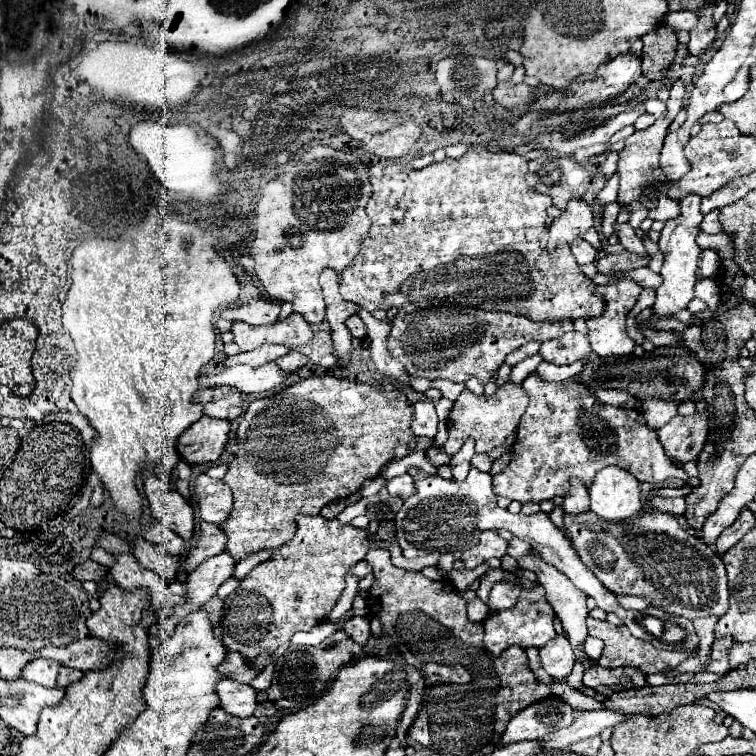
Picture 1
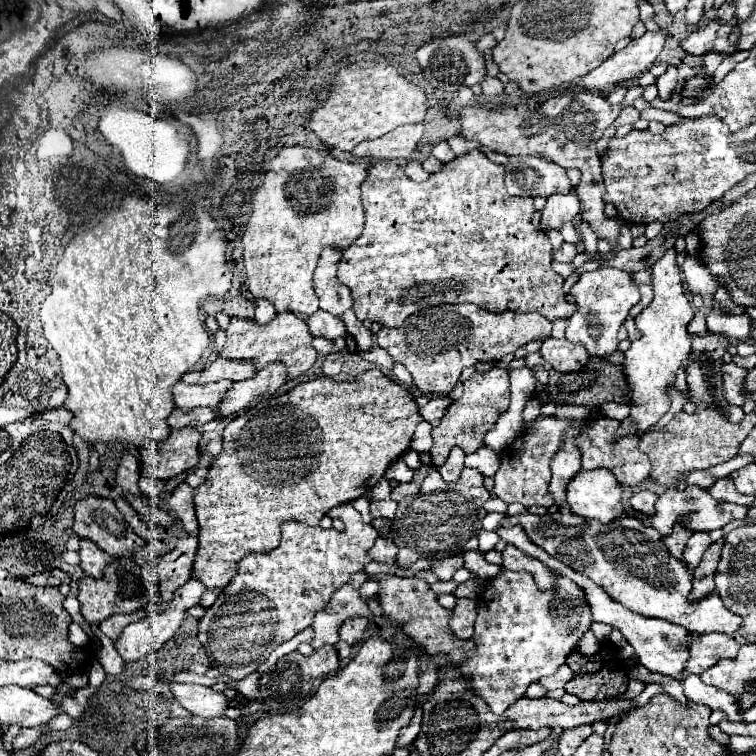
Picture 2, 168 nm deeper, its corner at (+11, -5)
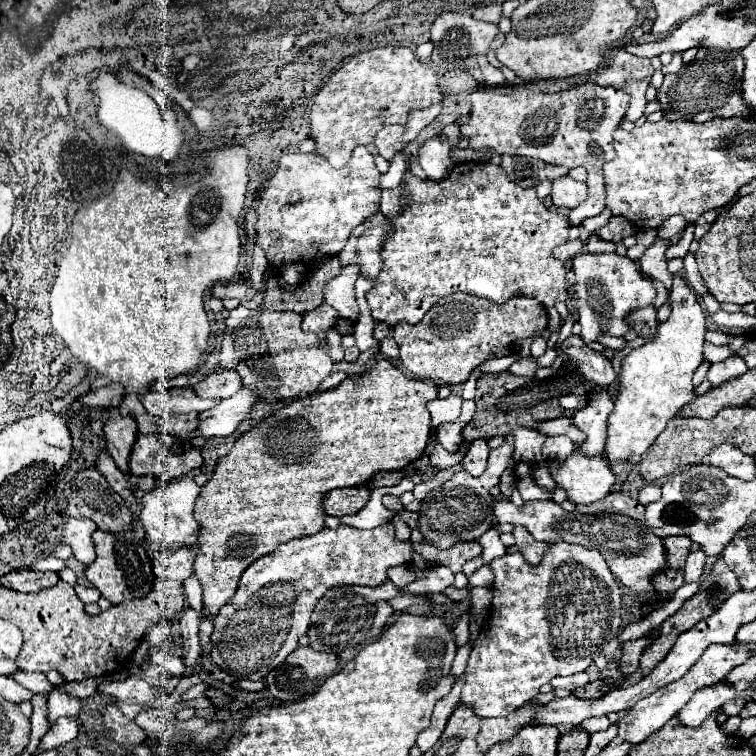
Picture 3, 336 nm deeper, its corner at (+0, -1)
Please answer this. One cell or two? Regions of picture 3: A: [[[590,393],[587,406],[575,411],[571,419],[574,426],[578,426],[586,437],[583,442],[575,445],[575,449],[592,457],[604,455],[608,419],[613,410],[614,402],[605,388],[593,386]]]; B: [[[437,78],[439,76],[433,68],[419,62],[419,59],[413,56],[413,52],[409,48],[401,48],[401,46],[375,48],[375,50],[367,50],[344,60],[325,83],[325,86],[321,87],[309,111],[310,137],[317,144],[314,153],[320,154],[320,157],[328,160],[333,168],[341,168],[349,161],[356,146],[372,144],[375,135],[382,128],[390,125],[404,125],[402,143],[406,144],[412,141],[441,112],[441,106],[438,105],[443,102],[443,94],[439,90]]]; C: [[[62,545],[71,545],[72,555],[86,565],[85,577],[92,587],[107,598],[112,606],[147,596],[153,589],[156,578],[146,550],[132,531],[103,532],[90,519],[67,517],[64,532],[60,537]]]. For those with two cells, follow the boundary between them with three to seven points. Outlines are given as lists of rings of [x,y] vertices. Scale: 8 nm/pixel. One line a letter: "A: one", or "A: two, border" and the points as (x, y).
A: one
B: two, border (437, 105), (415, 111), (404, 124)
C: two, border (97, 528), (91, 534), (95, 556), (86, 565)

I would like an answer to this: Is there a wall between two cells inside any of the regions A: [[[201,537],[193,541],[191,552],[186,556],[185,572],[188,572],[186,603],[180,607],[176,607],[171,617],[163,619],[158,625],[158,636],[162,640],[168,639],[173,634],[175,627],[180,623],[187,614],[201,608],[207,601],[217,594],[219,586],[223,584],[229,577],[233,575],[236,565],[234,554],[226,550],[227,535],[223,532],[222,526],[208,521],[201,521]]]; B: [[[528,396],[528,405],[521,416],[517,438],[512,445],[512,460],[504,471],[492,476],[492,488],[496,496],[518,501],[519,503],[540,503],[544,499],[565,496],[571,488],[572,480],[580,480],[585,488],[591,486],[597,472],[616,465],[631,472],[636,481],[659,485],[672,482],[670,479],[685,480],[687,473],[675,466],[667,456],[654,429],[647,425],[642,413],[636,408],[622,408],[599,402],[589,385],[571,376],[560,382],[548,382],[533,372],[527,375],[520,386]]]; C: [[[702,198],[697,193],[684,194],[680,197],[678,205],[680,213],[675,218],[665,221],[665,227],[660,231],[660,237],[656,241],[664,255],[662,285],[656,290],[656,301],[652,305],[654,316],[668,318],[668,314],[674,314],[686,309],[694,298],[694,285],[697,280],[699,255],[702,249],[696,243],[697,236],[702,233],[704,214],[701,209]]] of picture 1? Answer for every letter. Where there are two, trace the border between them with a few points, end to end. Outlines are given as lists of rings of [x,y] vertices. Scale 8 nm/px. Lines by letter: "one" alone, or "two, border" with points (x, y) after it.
A: two, border (225, 550), (223, 549), (207, 557), (188, 572)
B: one
C: one

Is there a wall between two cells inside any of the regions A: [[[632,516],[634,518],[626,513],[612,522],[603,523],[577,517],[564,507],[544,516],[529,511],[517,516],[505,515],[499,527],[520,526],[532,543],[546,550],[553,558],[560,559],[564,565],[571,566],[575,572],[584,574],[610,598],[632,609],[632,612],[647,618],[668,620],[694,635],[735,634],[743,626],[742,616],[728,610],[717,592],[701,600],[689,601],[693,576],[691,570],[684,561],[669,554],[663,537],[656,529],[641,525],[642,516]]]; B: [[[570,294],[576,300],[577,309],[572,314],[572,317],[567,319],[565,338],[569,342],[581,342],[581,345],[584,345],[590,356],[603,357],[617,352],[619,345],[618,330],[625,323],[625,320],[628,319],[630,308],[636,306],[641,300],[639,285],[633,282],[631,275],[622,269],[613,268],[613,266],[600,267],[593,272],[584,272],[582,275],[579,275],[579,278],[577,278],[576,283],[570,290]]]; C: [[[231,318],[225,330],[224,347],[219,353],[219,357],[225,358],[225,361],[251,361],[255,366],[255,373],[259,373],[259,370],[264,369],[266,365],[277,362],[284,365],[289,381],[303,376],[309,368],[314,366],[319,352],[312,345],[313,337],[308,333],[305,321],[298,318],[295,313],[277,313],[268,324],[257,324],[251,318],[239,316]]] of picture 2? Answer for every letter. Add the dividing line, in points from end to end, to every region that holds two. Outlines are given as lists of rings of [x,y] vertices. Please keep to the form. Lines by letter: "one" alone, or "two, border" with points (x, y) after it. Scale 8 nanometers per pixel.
A: one
B: one
C: one

